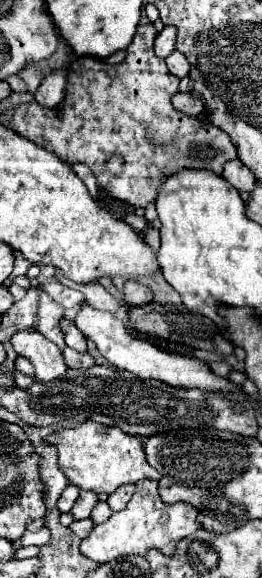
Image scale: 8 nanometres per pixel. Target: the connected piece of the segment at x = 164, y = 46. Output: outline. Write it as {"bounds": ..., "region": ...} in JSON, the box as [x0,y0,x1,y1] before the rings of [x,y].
{"bounds":[155,27,175,59],"region":[[[165,27],[155,39],[155,55],[165,59],[173,51],[175,51],[175,29],[173,27]]]}

